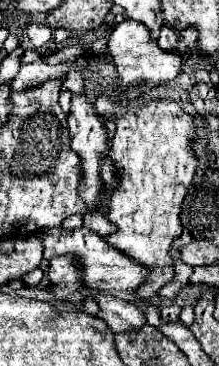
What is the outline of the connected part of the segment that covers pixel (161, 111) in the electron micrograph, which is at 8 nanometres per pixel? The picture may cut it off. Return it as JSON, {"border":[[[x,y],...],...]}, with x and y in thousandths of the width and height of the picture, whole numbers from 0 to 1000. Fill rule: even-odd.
{"border":[[[447,265],[438,303],[484,331],[530,336],[530,369],[502,385],[493,418],[530,478],[493,604],[530,615],[530,631],[484,658],[603,713],[667,724],[676,757],[621,790],[621,822],[685,822],[795,757],[776,680],[785,658],[831,642],[813,587],[895,467],[895,429],[868,402],[877,369],[895,363],[886,325],[785,270],[630,270],[584,281],[539,265]]]}

